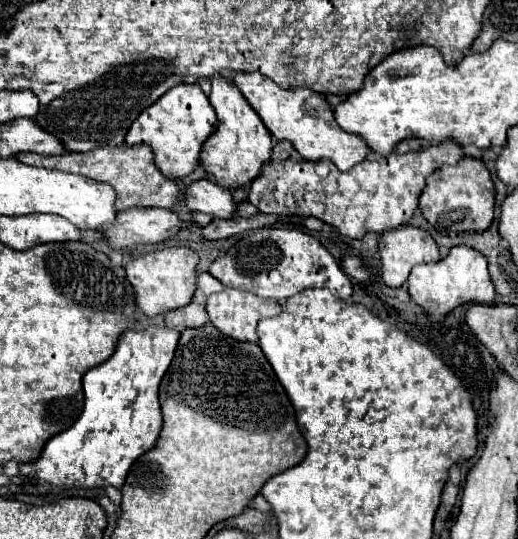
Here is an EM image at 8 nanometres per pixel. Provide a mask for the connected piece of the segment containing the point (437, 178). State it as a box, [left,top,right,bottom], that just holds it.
[419,156,493,234]

